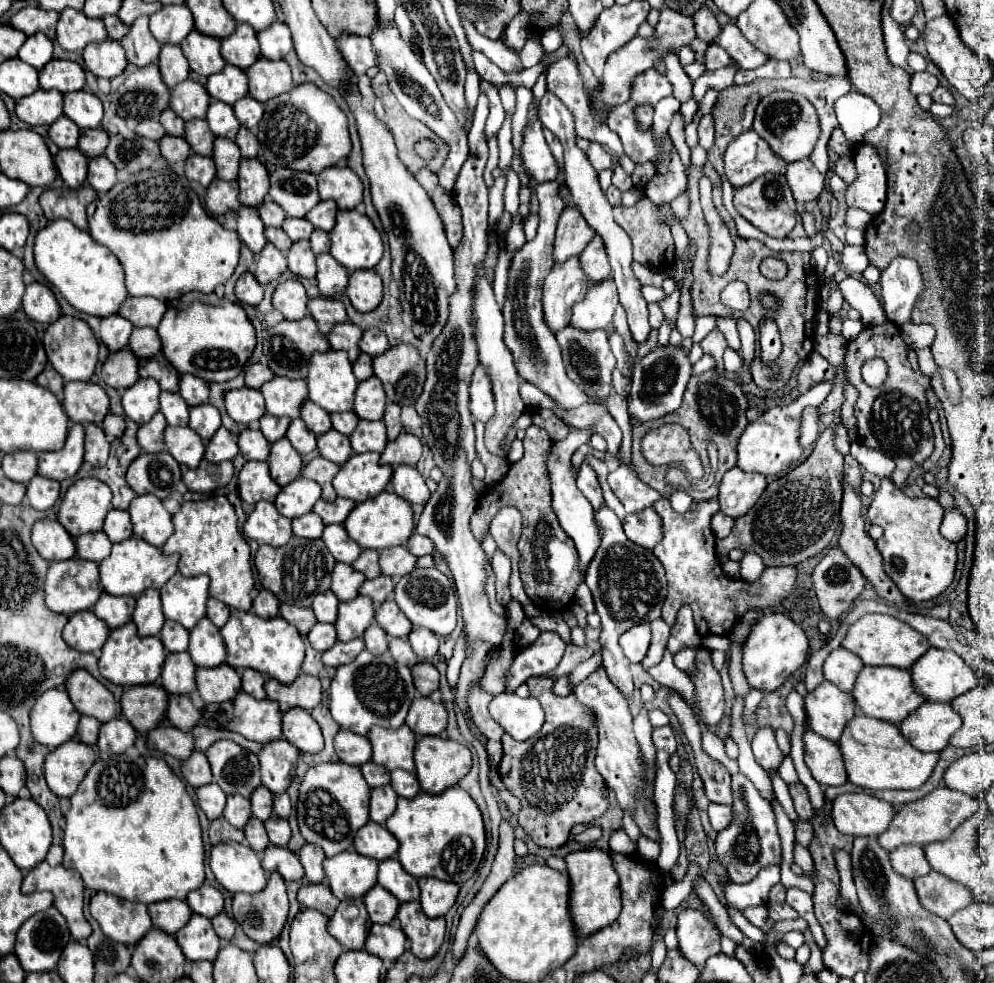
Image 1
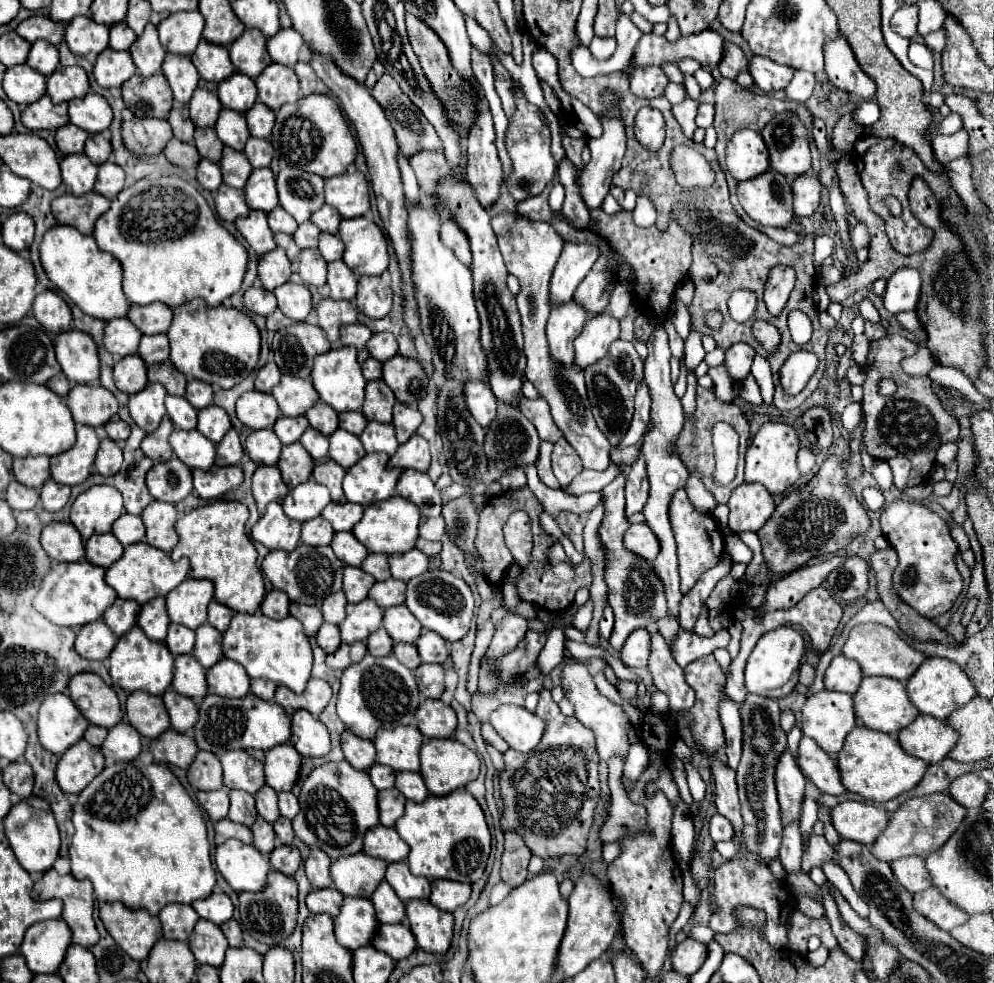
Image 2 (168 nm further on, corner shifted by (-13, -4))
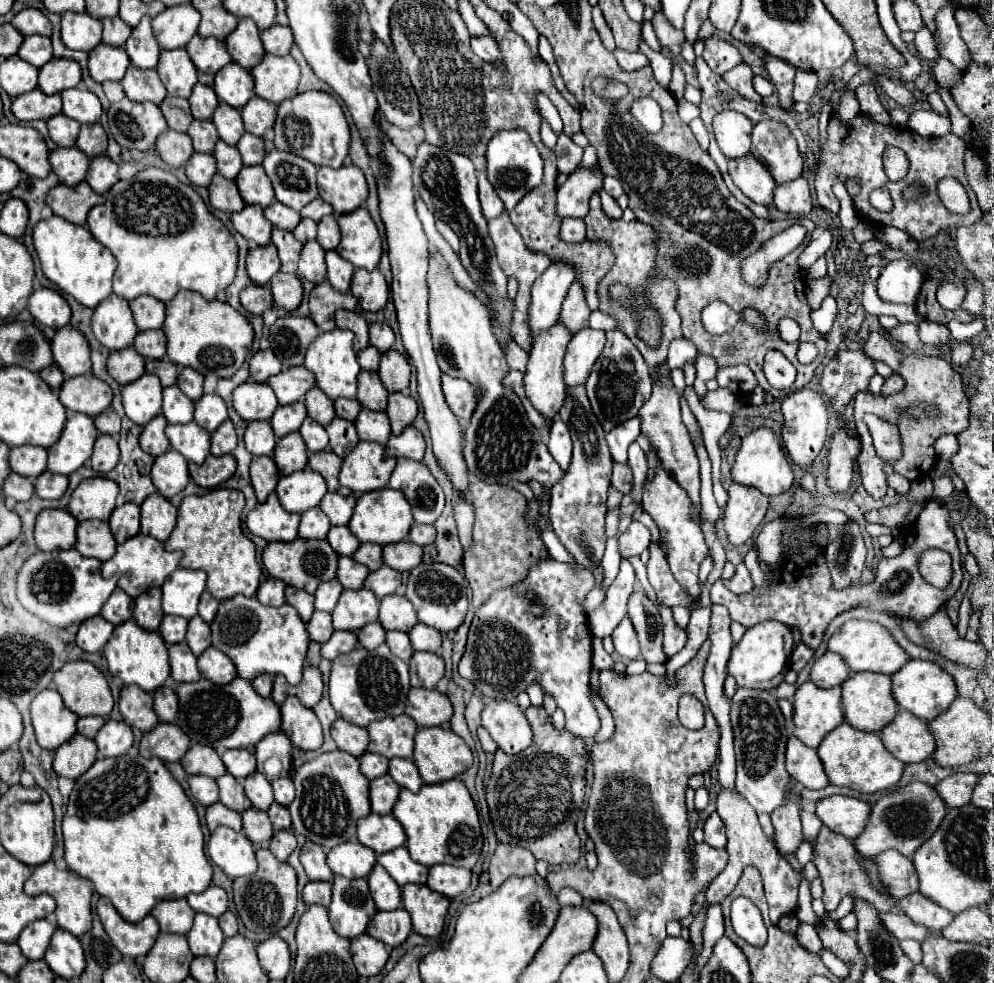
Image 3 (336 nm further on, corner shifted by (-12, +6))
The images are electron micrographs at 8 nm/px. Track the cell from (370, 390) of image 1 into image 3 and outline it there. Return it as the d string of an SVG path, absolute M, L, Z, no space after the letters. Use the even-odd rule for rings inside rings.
M360 371L358 375L358 401L372 411L386 411L388 391L384 389L376 371Z

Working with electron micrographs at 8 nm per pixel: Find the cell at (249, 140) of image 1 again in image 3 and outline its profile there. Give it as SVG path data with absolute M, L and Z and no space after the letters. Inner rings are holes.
M244 133L236 147L238 147L240 155L242 155L244 165L260 165L262 157L266 155L264 139L262 137L254 137L252 133Z

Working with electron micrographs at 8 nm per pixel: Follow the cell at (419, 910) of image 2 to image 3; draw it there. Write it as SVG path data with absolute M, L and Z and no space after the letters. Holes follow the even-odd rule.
M404 885L402 887L402 903L410 913L412 923L416 925L416 933L424 937L438 937L444 927L444 917L450 901L440 893L434 893L426 885Z

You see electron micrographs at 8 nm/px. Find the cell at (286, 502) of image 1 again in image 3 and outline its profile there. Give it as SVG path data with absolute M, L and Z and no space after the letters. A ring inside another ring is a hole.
M310 467L282 477L276 487L276 495L282 507L290 513L304 513L312 507L318 507L326 491L324 477L314 473Z

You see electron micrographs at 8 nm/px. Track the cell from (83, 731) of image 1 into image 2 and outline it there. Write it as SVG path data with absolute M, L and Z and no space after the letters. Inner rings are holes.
M89 725L83 737L85 737L85 741L87 741L87 743L91 743L93 747L101 747L103 739L107 737L107 729L103 729L103 727L97 727L97 725Z

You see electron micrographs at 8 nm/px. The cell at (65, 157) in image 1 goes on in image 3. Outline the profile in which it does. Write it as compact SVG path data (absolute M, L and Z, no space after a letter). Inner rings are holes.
M58 147L50 153L52 171L64 185L78 185L84 181L90 159L78 147Z

